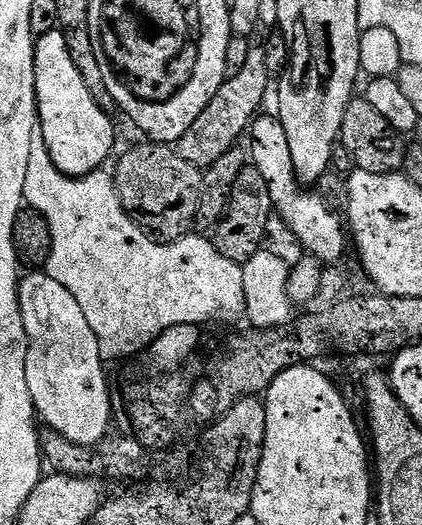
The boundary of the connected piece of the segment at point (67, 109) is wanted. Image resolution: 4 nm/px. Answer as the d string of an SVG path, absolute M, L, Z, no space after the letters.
M59 29L37 38L34 73L36 74L36 96L40 106L38 131L44 136L44 144L50 153L53 165L64 175L73 177L89 175L91 171L101 170L116 147L116 127L112 124L113 116L100 108L90 89L86 87L86 81L82 81L82 73L78 73L78 65L74 65L74 60L70 57L70 49L66 47L66 37Z

